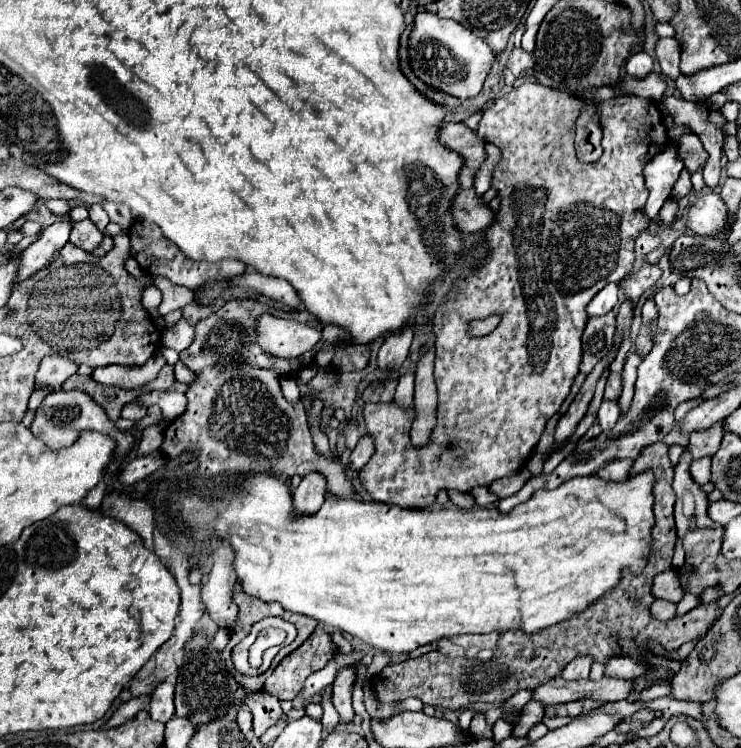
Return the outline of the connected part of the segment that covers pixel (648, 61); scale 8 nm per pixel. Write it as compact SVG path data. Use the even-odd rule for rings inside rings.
M645 51L635 53L629 61L627 61L627 73L635 79L645 79L649 73L653 71L653 57L647 55Z

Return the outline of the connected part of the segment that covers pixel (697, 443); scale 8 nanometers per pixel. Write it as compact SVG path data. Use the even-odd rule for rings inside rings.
M715 423L713 427L709 427L707 431L697 431L691 433L689 437L689 453L693 459L701 459L701 457L713 457L721 445L723 439L723 429L721 423Z

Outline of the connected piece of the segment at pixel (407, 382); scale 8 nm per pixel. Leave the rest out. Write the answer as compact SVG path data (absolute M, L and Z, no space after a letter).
M403 373L399 377L399 385L397 385L397 393L395 393L395 401L403 407L409 407L413 403L413 381L415 381L415 373Z

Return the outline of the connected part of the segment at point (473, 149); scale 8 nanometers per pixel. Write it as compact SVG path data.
M447 123L439 131L439 143L445 149L455 151L463 157L463 167L457 177L459 189L473 187L473 175L479 169L479 165L485 161L485 151L483 151L485 141L479 139L477 133L473 133L463 123Z

